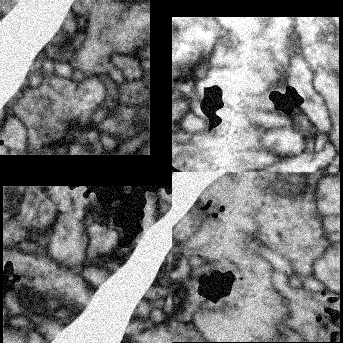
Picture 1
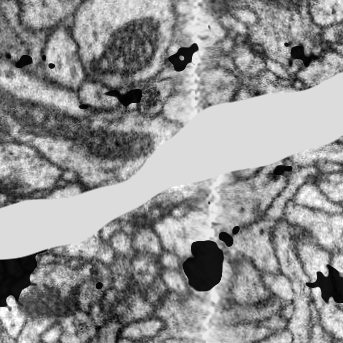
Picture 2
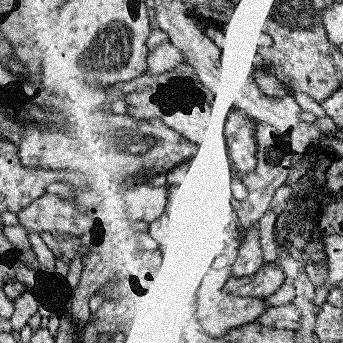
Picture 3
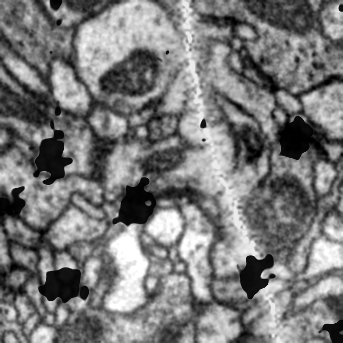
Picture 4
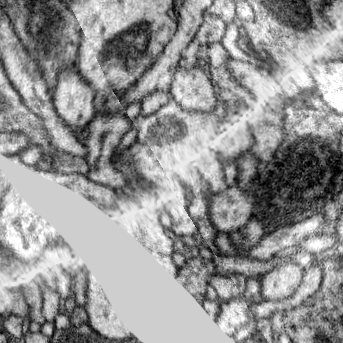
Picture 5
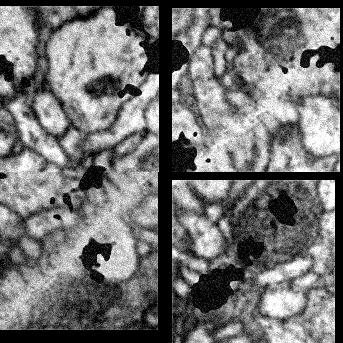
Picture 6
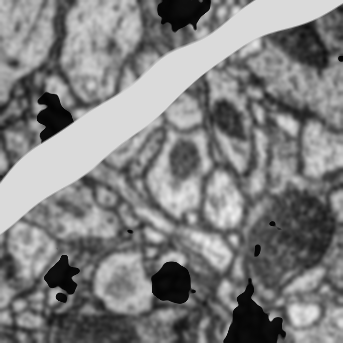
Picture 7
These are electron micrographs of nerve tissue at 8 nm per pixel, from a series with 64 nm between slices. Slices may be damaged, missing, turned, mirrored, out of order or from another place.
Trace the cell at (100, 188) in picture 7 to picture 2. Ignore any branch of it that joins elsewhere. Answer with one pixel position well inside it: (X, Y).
(98, 98)

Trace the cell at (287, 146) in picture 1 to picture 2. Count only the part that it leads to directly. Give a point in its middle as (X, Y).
(249, 290)

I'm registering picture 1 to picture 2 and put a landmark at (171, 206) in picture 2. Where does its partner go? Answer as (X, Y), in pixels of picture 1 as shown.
(199, 66)

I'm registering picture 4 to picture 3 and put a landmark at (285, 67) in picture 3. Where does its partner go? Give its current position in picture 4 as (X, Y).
(271, 62)

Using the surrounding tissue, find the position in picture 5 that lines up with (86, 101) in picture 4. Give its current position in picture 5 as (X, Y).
(90, 99)

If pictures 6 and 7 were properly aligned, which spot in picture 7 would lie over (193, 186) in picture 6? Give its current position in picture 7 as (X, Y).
(212, 211)

